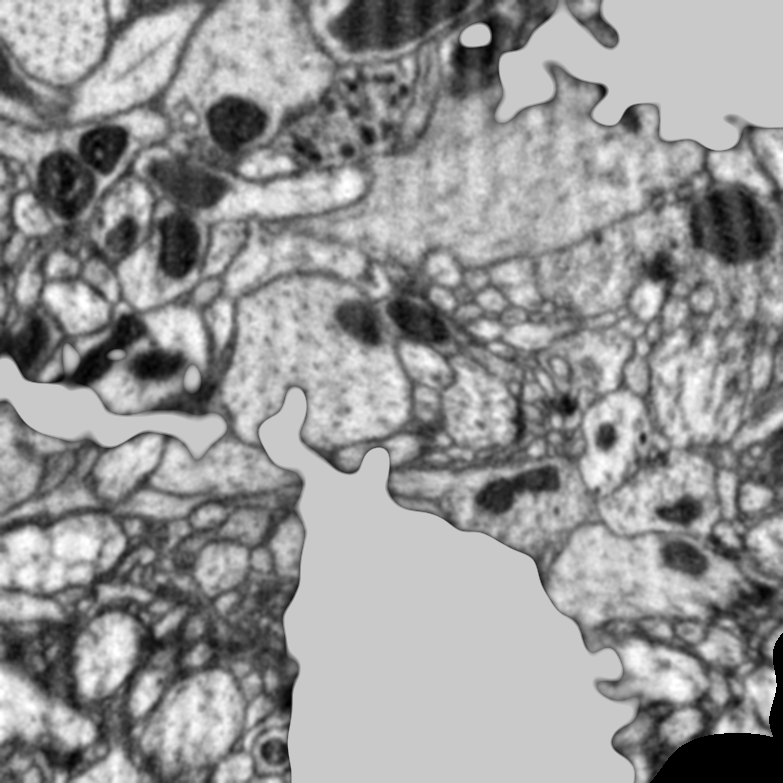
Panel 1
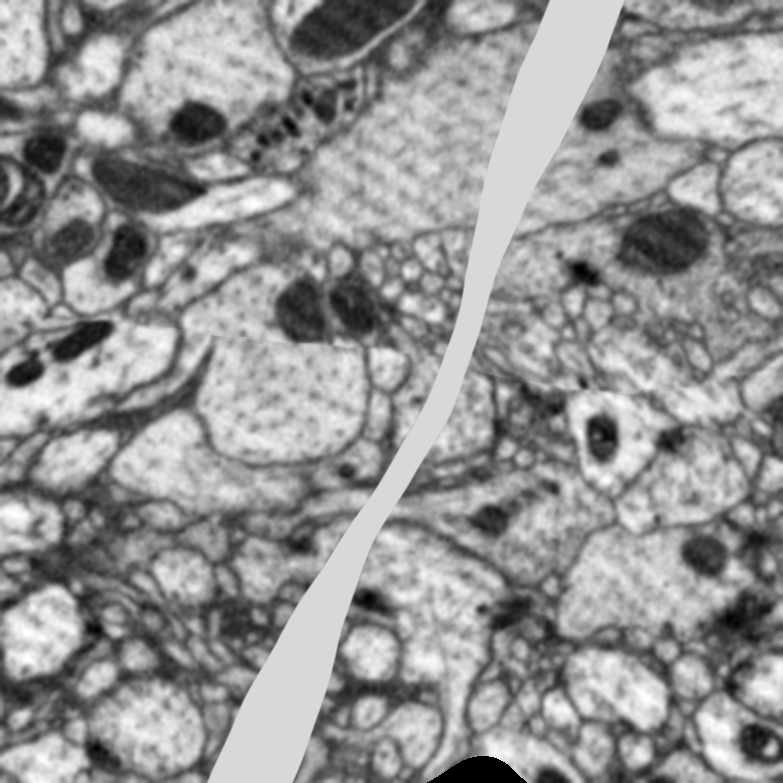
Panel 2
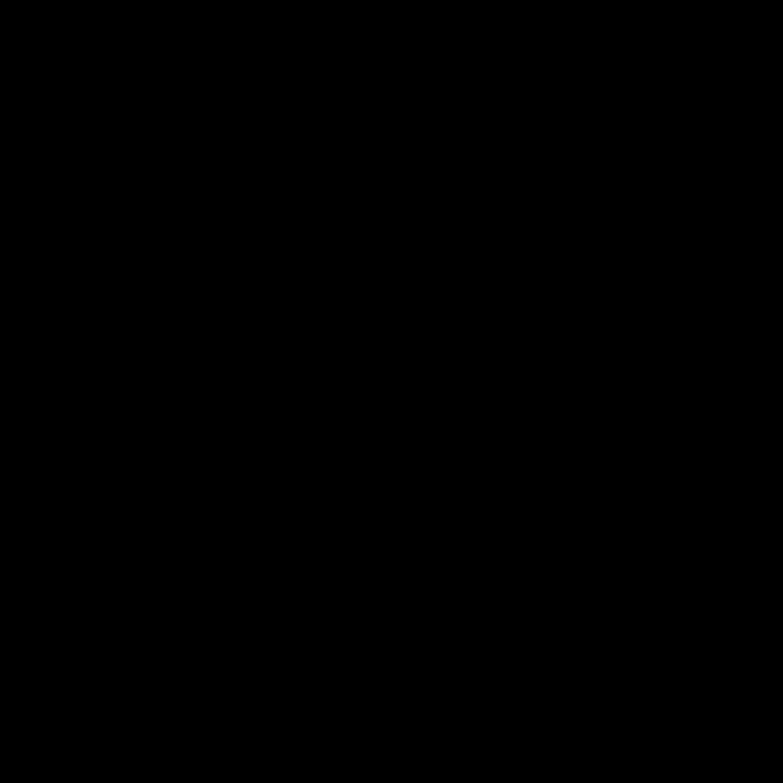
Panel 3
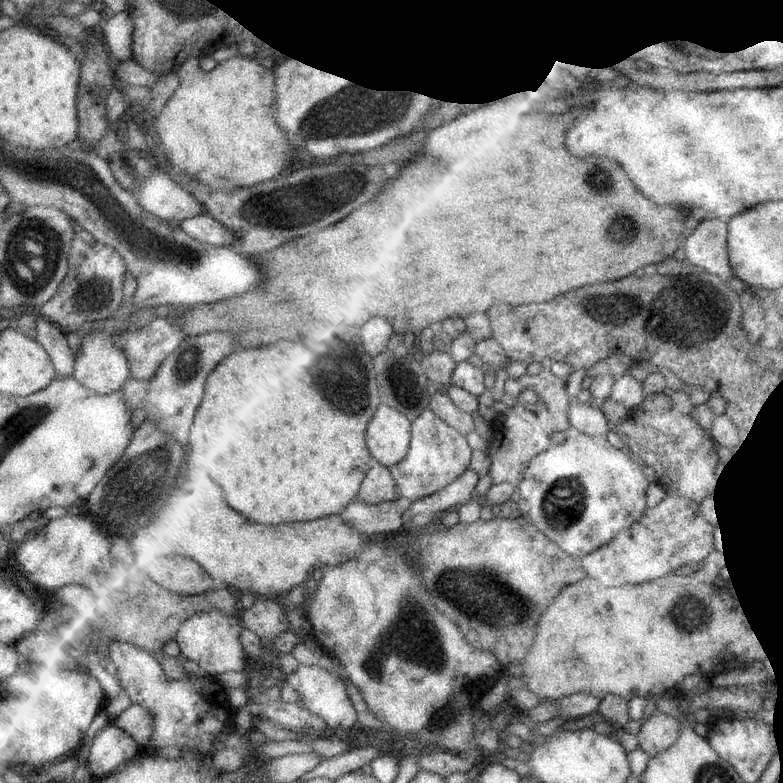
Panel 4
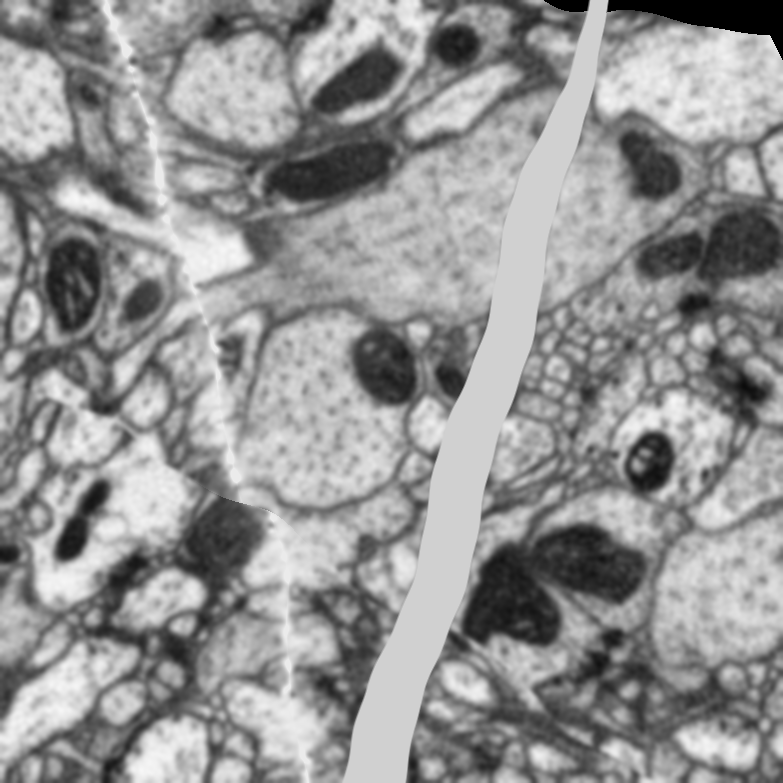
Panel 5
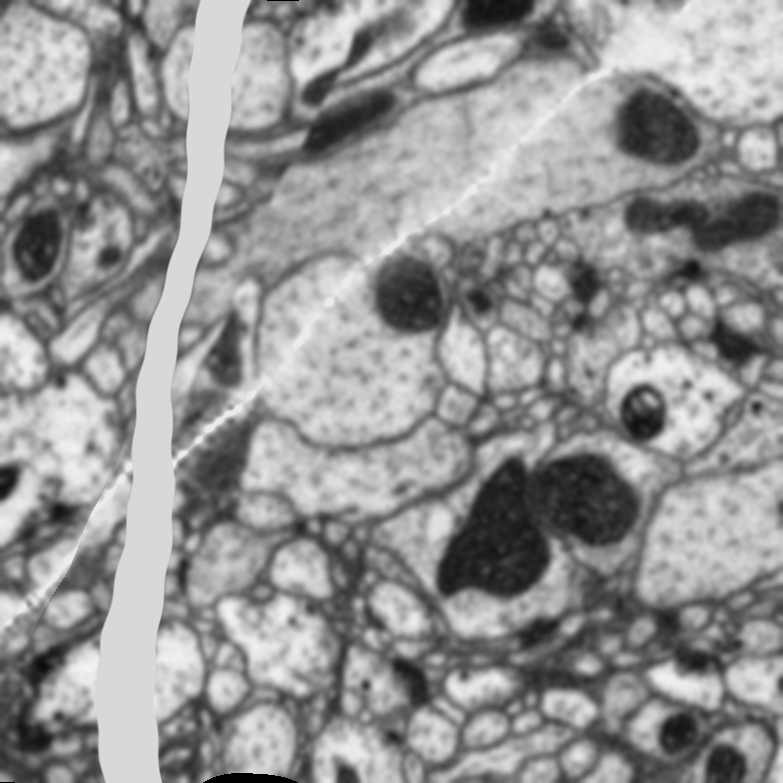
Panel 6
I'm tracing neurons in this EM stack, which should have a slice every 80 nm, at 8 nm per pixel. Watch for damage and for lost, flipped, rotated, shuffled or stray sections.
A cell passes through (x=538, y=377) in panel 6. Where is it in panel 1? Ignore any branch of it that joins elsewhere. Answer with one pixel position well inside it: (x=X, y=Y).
(x=485, y=411)

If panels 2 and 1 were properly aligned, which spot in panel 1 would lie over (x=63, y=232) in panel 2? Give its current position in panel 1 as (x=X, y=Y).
(x=118, y=227)

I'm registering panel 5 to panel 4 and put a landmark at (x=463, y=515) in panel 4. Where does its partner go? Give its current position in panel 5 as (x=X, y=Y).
(x=549, y=492)

